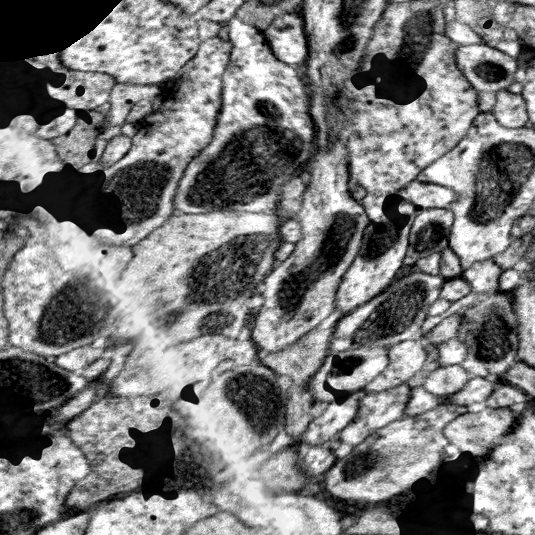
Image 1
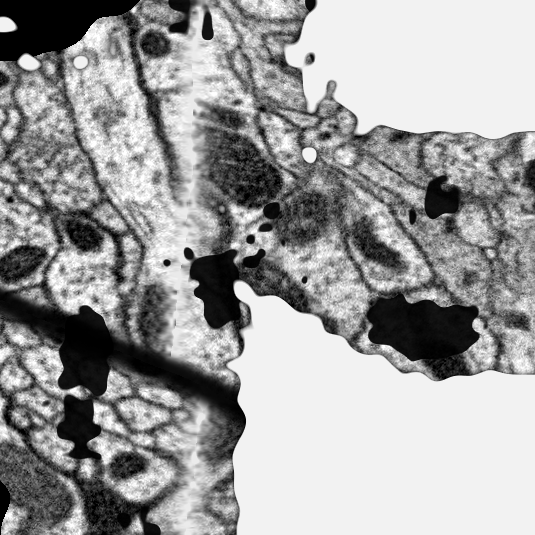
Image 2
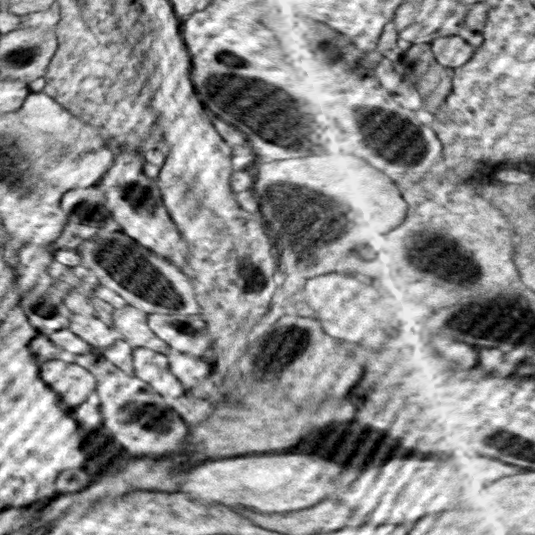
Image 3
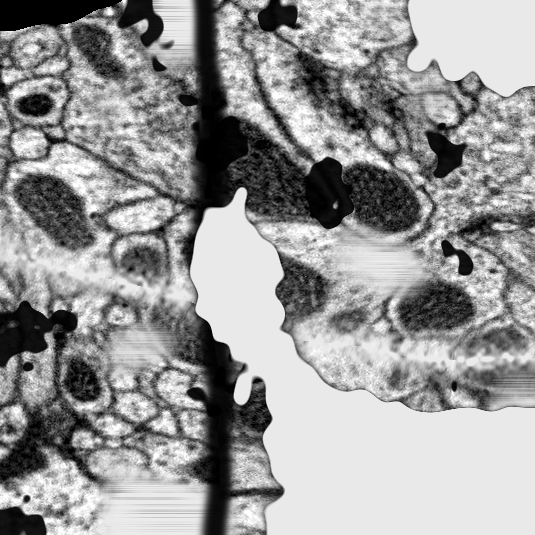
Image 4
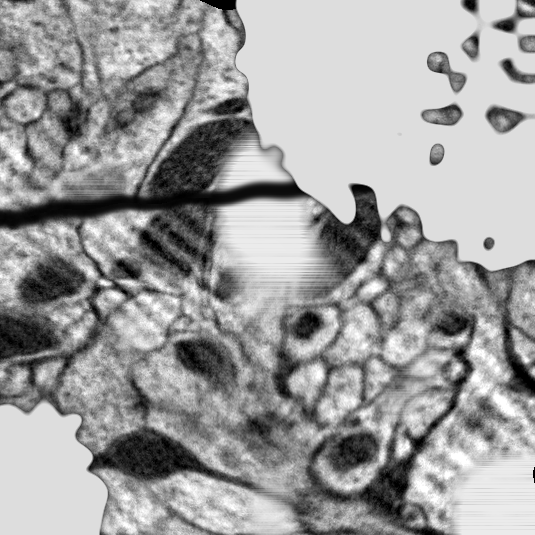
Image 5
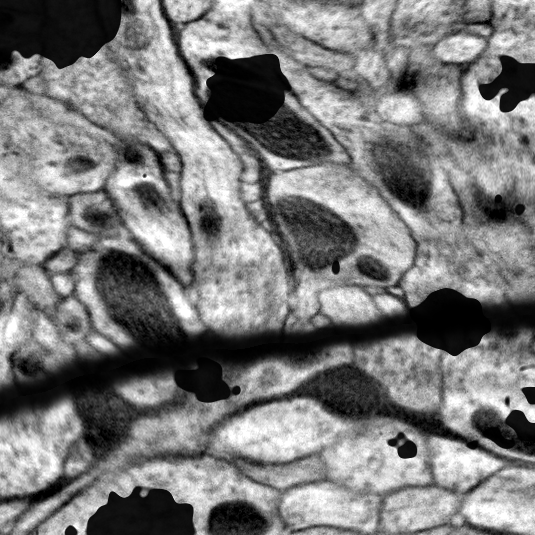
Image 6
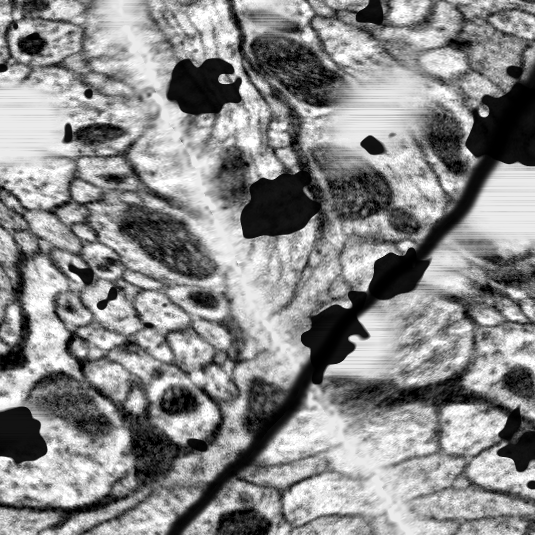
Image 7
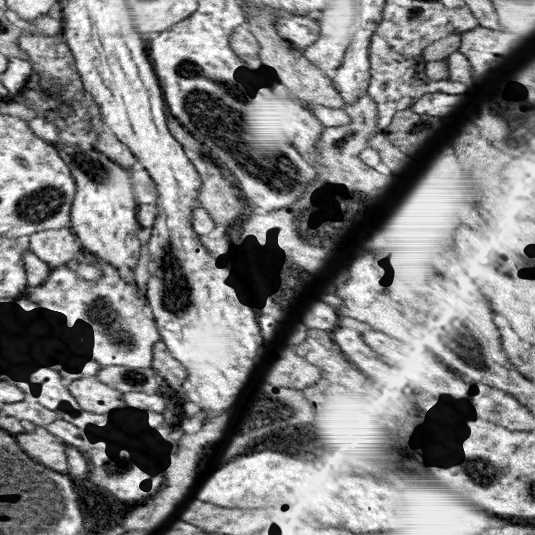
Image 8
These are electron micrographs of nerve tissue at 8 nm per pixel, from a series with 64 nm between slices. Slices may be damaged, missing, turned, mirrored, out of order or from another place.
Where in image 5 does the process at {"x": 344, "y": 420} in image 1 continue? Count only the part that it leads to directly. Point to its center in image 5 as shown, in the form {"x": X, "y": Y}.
{"x": 305, "y": 384}

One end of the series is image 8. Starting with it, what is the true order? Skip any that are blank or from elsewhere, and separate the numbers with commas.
8, 2, 7, 6, 5, 3, 4, 1

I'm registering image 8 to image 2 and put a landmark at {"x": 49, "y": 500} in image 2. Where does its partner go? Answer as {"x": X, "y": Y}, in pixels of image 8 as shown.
{"x": 41, "y": 495}

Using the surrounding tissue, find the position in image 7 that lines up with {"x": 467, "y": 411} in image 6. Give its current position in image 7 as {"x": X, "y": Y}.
{"x": 499, "y": 372}

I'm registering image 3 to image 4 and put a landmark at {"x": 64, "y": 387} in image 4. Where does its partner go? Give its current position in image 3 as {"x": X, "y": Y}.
{"x": 27, "y": 308}

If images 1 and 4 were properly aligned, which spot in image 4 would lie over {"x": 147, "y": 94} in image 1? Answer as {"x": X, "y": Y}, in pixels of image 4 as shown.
{"x": 342, "y": 76}

